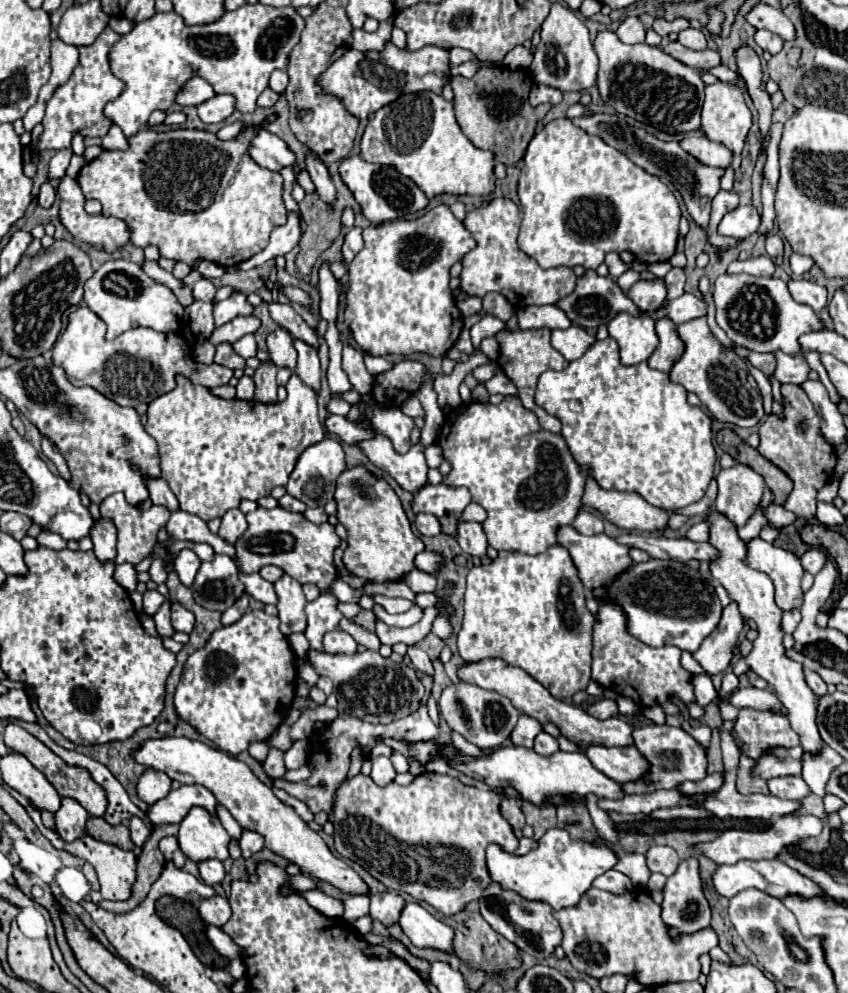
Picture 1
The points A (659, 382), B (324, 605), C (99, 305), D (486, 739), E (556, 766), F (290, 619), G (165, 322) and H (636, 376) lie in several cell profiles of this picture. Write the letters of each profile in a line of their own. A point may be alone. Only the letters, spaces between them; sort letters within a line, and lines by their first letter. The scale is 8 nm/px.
A H
B
C G
D
E
F

